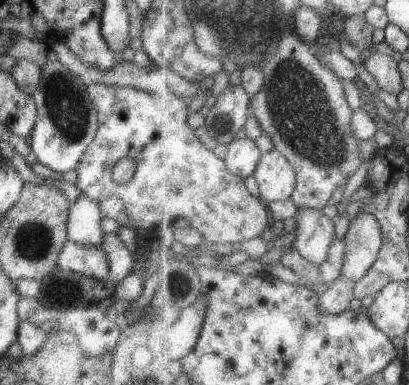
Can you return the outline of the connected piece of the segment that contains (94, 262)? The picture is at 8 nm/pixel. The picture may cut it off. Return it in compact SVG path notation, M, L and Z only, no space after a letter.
M68 240L59 253L57 265L61 270L69 270L109 284L109 261L107 261L107 255L100 247L77 245L77 243Z

